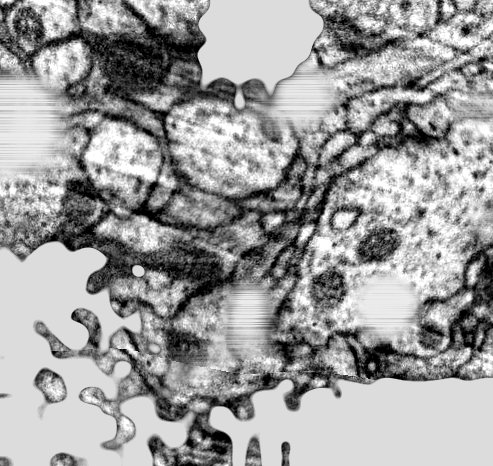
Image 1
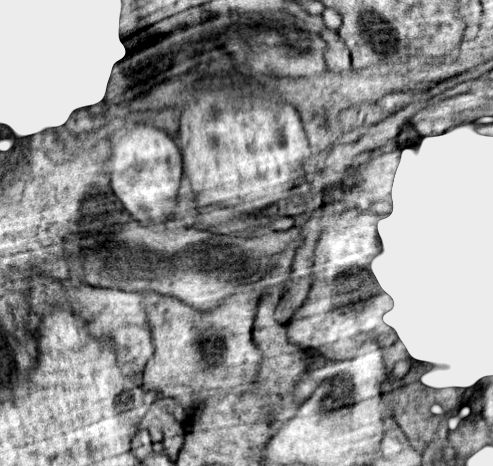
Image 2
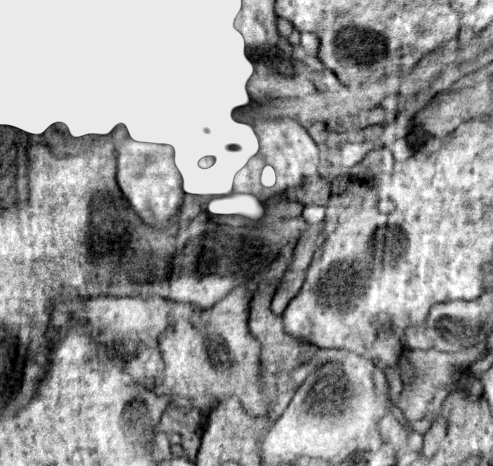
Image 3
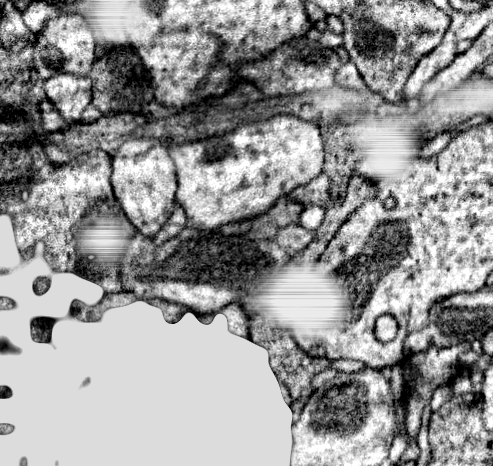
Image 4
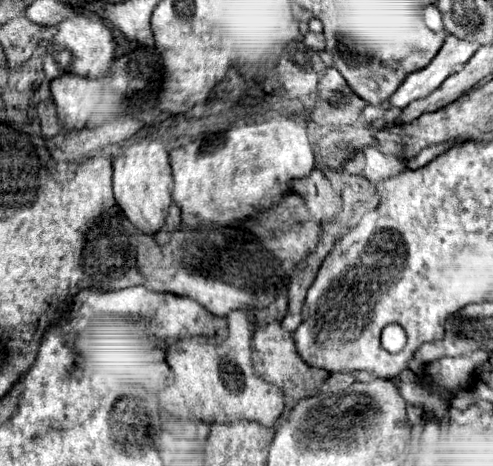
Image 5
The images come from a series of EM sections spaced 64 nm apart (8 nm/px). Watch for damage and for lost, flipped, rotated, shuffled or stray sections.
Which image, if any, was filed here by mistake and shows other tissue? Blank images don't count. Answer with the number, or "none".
none

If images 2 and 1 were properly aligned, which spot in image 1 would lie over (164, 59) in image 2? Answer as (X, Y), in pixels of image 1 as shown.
(151, 72)

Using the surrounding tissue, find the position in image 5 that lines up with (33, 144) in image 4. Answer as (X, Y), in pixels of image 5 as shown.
(40, 153)

